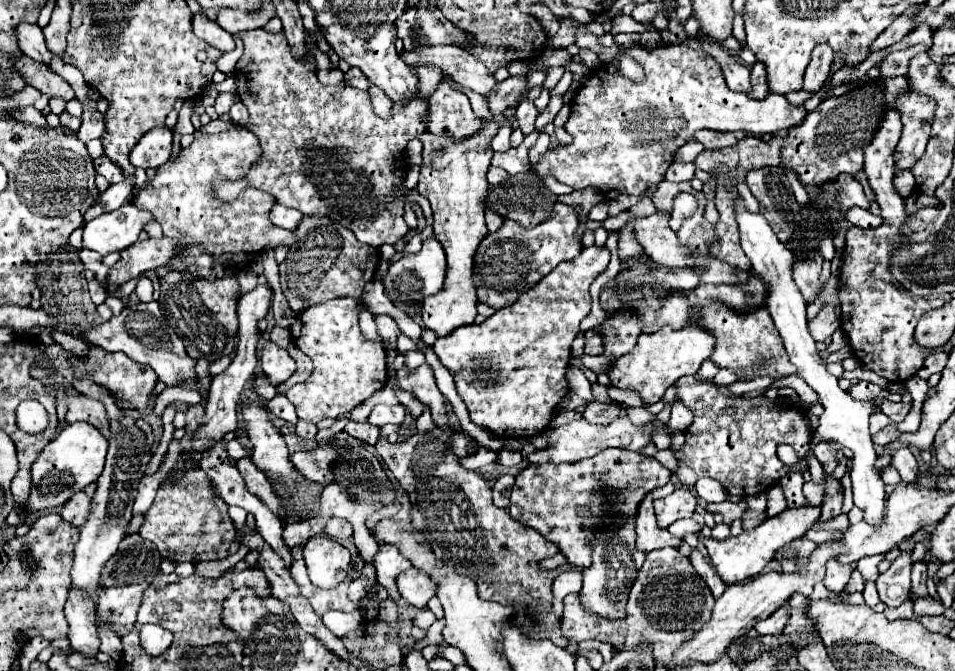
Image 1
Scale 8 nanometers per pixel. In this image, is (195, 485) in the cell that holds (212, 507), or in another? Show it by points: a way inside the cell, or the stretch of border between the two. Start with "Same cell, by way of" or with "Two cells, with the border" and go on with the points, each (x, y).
Same cell, by way of (208, 495)

